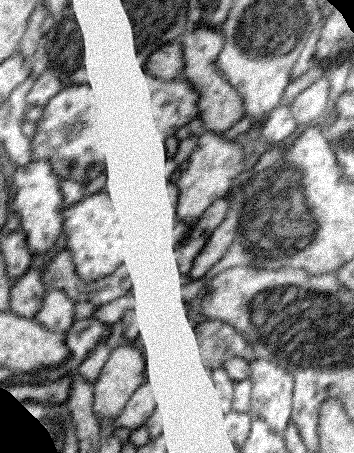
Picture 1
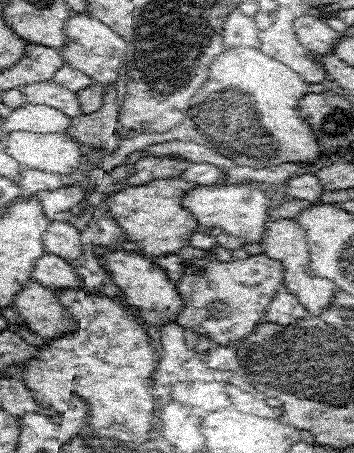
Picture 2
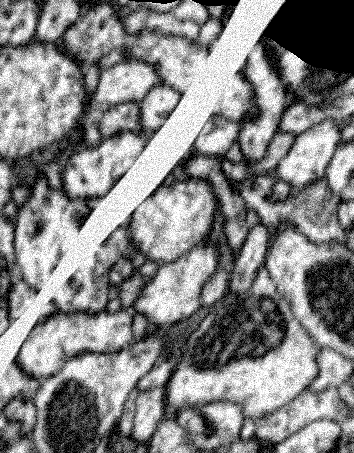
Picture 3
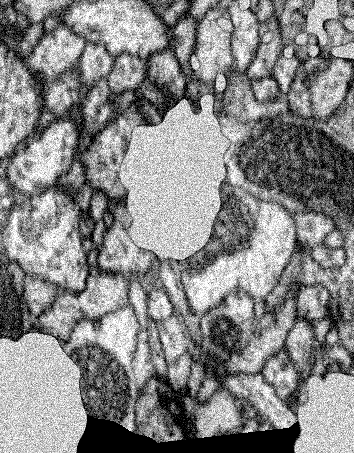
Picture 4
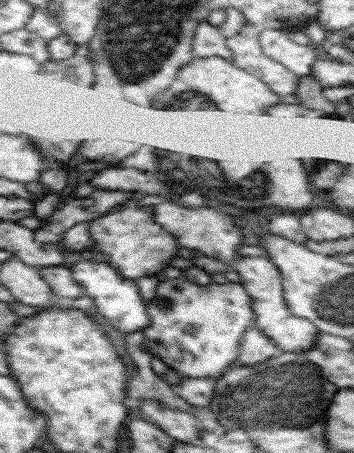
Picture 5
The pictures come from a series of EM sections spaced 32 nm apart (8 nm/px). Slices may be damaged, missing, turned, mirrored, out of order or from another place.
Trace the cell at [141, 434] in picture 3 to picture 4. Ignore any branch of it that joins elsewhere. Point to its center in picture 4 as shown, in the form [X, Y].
[173, 341]

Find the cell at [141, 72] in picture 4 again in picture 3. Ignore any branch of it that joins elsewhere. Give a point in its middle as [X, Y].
[215, 137]

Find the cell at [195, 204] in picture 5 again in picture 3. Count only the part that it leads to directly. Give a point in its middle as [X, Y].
[216, 285]

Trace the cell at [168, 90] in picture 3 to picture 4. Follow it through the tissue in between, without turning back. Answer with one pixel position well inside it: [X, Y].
[96, 64]

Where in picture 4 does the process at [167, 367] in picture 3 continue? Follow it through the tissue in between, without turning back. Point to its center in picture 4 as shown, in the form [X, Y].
[159, 307]

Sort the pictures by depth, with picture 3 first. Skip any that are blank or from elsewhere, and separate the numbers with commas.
3, 5, 1, 2, 4

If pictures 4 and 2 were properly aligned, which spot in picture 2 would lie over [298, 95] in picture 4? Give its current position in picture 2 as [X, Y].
[100, 68]

